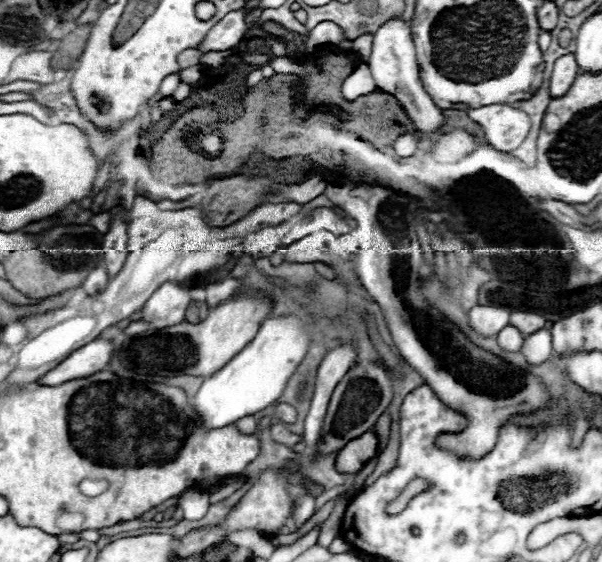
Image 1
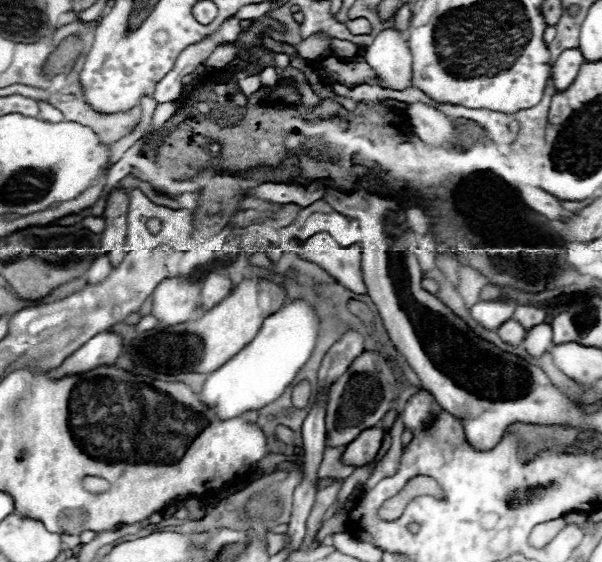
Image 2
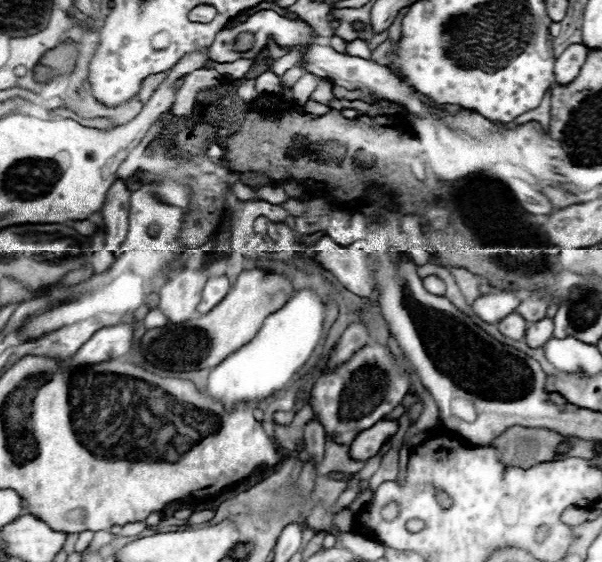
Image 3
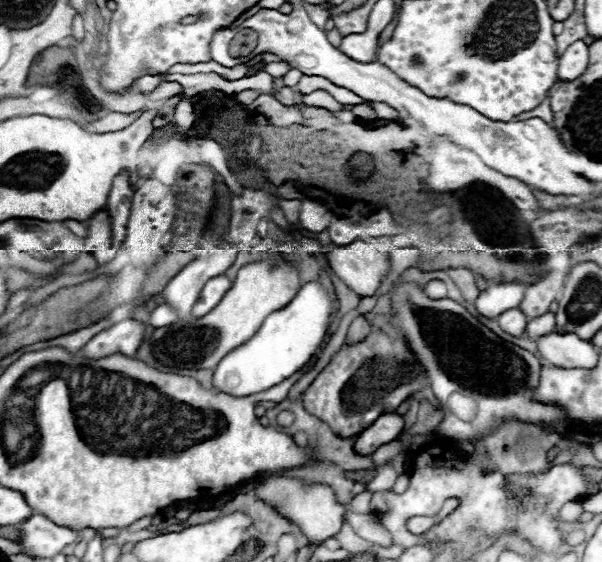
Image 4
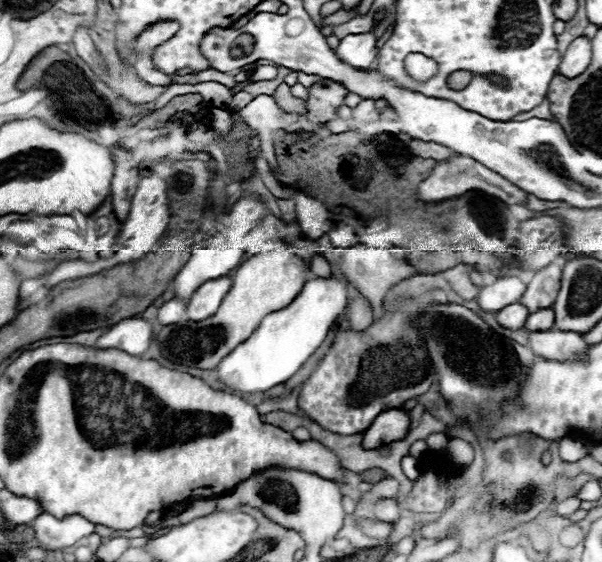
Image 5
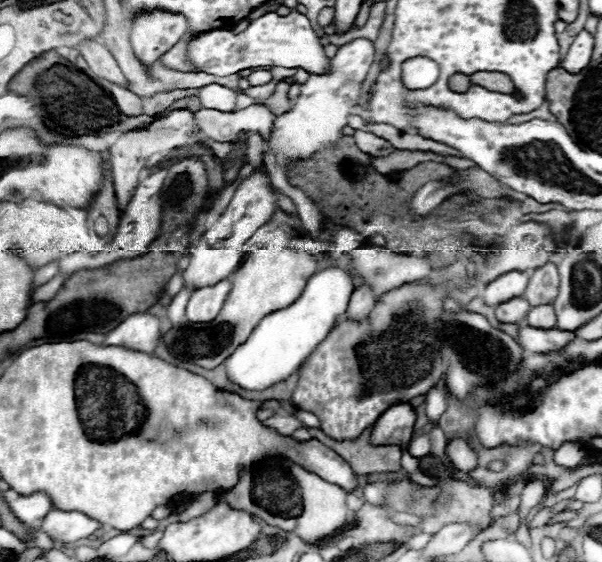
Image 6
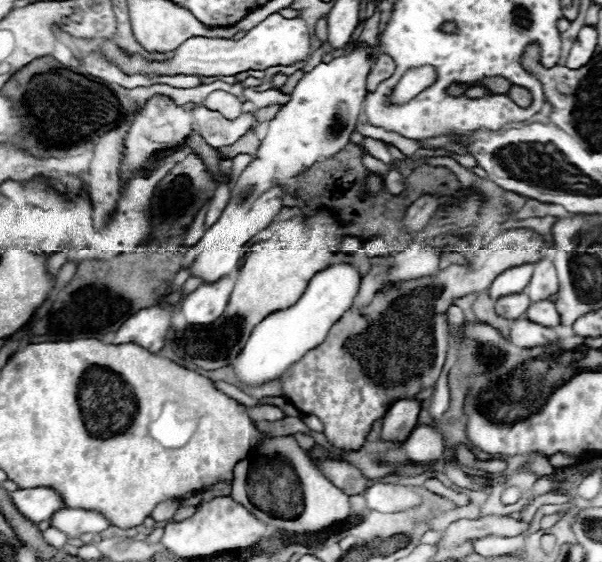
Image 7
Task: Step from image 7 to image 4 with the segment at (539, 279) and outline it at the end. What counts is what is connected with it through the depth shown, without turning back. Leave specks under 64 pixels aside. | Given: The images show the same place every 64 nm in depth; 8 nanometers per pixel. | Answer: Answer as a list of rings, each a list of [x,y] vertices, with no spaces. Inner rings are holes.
[[[550,272],[538,284],[532,284],[532,286],[526,288],[524,300],[520,302],[518,308],[526,314],[528,320],[546,314],[548,312],[548,306],[556,300],[560,286],[562,286],[560,272]]]

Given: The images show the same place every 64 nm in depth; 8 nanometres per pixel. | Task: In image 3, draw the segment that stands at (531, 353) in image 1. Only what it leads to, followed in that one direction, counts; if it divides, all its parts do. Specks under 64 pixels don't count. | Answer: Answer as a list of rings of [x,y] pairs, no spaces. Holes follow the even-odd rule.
[[[542,318],[542,322],[534,322],[526,328],[526,344],[530,348],[542,348],[552,338],[554,322],[550,318]]]

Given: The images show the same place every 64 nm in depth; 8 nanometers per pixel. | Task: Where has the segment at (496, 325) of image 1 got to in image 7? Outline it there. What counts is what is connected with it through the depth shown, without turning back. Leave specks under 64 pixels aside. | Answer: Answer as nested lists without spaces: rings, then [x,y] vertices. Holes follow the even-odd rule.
[[[524,264],[524,266],[514,266],[506,272],[502,272],[492,284],[490,288],[486,290],[486,294],[492,298],[492,300],[498,300],[502,296],[510,296],[510,294],[520,294],[528,282],[532,278],[532,266]]]

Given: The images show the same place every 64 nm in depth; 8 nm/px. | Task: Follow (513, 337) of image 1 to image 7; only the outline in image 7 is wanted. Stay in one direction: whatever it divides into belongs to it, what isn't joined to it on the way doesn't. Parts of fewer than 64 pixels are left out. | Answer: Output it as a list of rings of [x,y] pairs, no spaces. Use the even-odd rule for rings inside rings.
[[[512,294],[496,300],[496,314],[506,320],[518,320],[526,314],[528,306],[530,298],[526,298],[526,294]]]

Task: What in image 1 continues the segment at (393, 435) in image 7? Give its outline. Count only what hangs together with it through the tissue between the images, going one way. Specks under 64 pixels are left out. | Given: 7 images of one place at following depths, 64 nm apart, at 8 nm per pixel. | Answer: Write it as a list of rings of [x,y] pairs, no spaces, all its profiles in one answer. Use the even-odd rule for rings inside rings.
[[[372,432],[362,434],[362,438],[354,438],[336,454],[336,470],[340,474],[356,474],[362,466],[376,454],[378,438]]]

